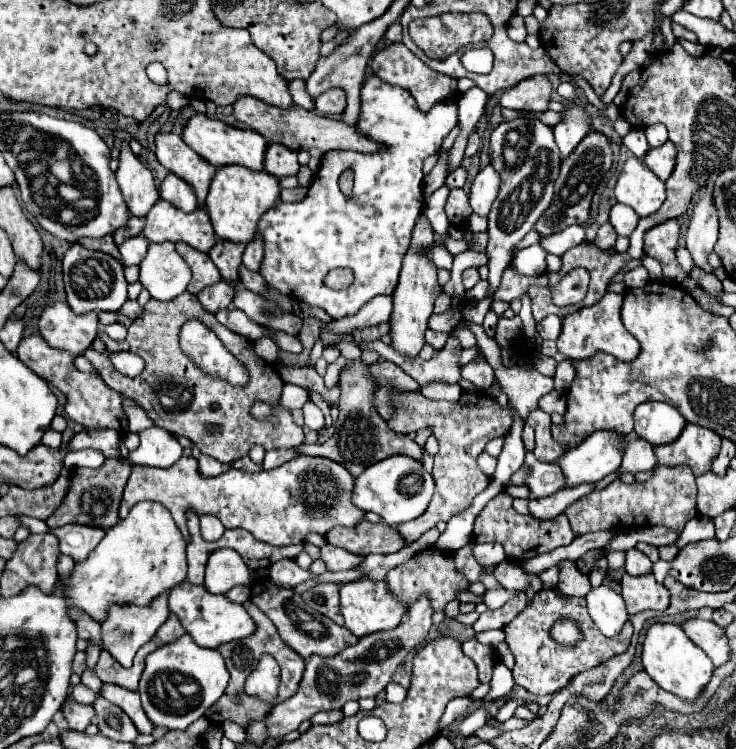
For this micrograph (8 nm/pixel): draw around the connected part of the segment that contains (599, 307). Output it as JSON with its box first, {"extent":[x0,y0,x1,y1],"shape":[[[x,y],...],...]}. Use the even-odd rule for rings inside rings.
{"extent":[557,292,641,362],"shape":[[[607,292],[597,304],[577,310],[575,314],[569,314],[567,318],[563,318],[563,332],[557,338],[559,352],[569,360],[587,360],[597,352],[607,352],[623,362],[635,360],[639,356],[641,346],[637,338],[631,336],[621,322],[621,304],[623,304],[621,294]]]}

